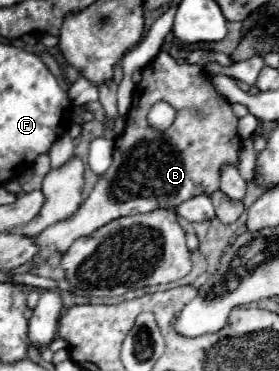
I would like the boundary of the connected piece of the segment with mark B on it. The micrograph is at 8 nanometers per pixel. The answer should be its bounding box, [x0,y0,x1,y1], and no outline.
[41,50,241,254]

